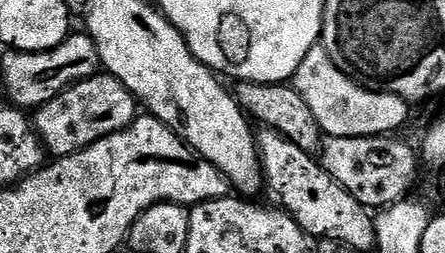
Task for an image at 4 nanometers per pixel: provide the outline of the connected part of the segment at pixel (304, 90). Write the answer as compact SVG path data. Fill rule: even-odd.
M315 47L304 55L292 78L294 90L308 103L312 115L320 123L323 134L332 137L381 137L394 135L410 117L411 106L402 97L391 93L376 93L353 81L340 71L325 49Z

